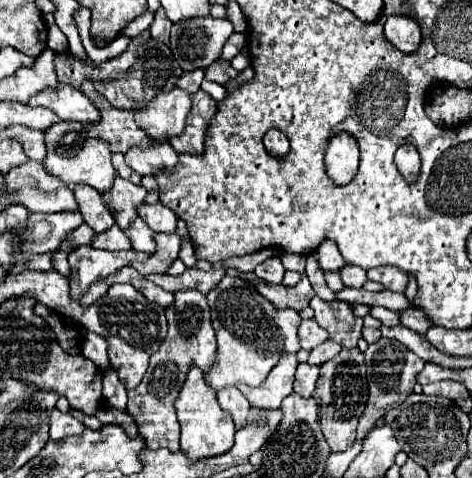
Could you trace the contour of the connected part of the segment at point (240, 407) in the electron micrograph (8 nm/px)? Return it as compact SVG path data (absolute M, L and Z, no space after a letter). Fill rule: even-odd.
M235 387L219 391L217 399L219 399L219 405L223 407L223 411L227 411L233 417L235 427L241 429L245 425L245 421L247 421L247 415L249 415L249 407L251 407L249 401Z

